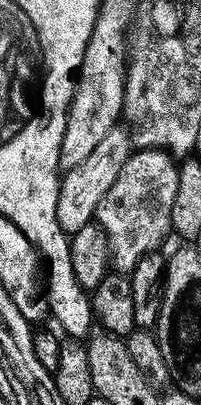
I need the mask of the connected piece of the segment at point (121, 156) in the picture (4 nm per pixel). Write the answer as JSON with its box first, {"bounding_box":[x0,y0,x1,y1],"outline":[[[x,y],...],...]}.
{"bounding_box":[58,128,134,236],"outline":[[[113,128],[106,132],[106,136],[102,136],[100,143],[94,147],[94,152],[90,152],[90,156],[82,160],[82,164],[74,164],[74,168],[63,171],[58,192],[58,224],[62,224],[69,236],[78,232],[78,228],[86,228],[86,224],[95,219],[102,196],[106,196],[122,164],[126,164],[126,160],[134,152],[134,142],[132,146],[131,140],[128,139],[129,131],[124,130]]]}

